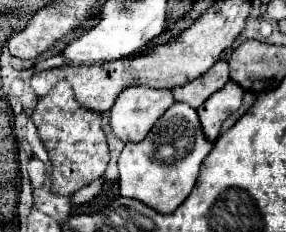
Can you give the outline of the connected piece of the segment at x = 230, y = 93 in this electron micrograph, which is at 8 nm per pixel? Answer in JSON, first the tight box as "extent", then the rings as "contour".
{"extent":[197,80,245,142],"contour":[[[229,80],[221,90],[217,90],[217,94],[213,94],[213,98],[209,98],[209,102],[205,102],[205,106],[201,106],[197,110],[203,132],[211,142],[217,140],[225,118],[241,106],[243,94],[245,94],[245,90],[241,90],[241,86],[237,86],[235,82]]]}

